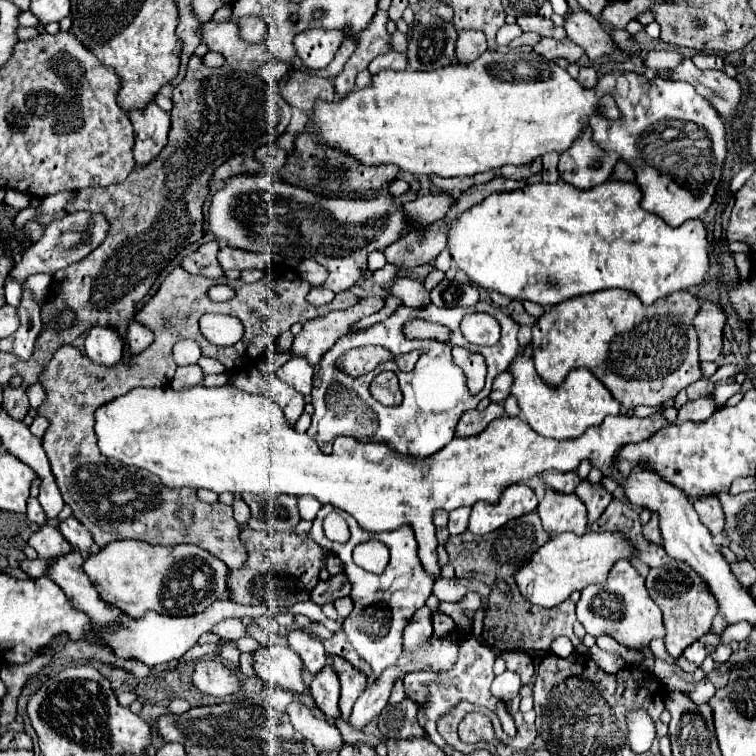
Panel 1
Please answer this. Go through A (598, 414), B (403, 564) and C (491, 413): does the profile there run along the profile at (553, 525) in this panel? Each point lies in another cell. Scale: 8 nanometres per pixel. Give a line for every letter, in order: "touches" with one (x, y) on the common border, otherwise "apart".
A: apart
B: apart
C: apart

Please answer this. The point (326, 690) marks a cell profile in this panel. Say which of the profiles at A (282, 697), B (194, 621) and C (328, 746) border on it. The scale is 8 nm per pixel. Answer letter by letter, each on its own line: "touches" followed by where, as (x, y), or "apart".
A: apart
B: apart
C: touches (324, 716)

